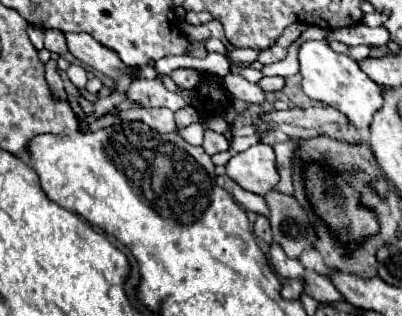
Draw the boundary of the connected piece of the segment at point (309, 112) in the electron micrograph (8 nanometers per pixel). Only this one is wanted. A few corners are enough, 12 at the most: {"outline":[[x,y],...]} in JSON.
{"outline":[[333,107],[271,111],[267,121],[289,139],[327,135],[353,145],[361,135]]}

